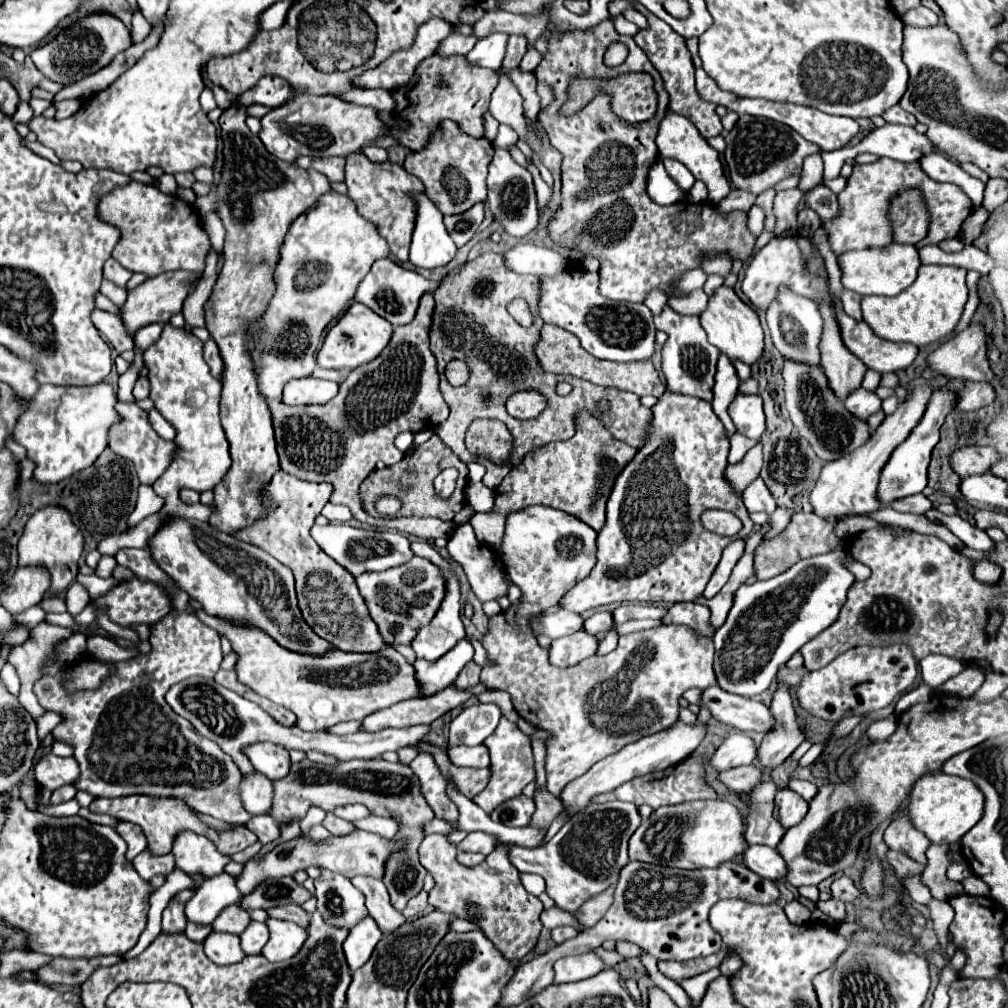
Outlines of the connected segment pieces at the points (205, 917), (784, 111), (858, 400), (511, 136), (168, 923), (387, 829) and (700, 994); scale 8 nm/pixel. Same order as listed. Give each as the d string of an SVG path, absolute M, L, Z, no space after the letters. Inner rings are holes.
M222 872L204 880L196 888L194 898L186 902L186 916L190 922L212 924L226 906L238 904L240 898L242 894L236 886L236 876Z
M698 68L696 70L696 90L700 94L700 98L704 98L706 102L712 104L720 104L732 112L738 114L750 114L750 116L762 116L762 118L770 118L776 122L782 122L790 128L794 128L800 136L804 136L808 142L814 142L816 146L820 146L822 152L830 152L830 150L838 150L842 146L846 146L860 130L858 122L846 116L828 116L820 110L812 110L810 106L798 106L798 104L780 104L780 102L770 102L770 100L752 100L752 98L738 98L732 92L724 92L716 86L716 82L712 82L712 78Z
M862 386L858 388L858 390L852 390L846 398L844 398L844 404L846 404L846 408L854 414L854 416L858 416L858 418L862 418L862 420L866 420L870 414L874 414L876 410L880 410L880 398L874 394L874 392L868 392L868 390L864 390Z
M500 124L500 132L498 132L496 140L494 140L494 142L496 142L496 146L500 146L500 148L508 150L508 146L516 144L516 140L518 140L516 130L514 130L512 126L508 126L508 124Z
M170 900L170 904L164 910L162 918L162 930L164 932L182 932L186 928L186 918L184 918L184 904Z
M368 816L368 818L362 818L354 824L366 832L374 832L374 834L378 832L378 834L382 834L382 838L388 838L388 840L394 838L398 832L396 822L390 822L390 818L380 818L380 816Z
M714 968L714 970L708 970L708 972L704 972L704 974L698 974L698 976L694 976L694 978L682 980L680 986L688 992L688 996L692 998L692 1002L700 1002L700 1000L704 998L704 994L706 994L708 984L710 984L714 978L718 978L718 976L720 976L720 970Z

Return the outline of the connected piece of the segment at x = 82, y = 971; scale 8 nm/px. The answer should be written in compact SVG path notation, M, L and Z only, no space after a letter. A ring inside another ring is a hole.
M102 956L94 960L68 960L68 958L54 958L48 966L36 970L36 976L50 984L68 984L68 986L80 986L86 982L88 974L94 972L98 966L112 966L116 962L122 962L120 956Z

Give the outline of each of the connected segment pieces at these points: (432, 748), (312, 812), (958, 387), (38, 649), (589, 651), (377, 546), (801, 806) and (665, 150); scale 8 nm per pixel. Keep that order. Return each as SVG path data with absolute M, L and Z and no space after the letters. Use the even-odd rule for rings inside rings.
M418 742L418 750L432 754L434 756L434 762L440 768L440 774L444 778L450 778L454 782L456 790L460 794L464 794L466 798L472 800L476 794L480 794L486 788L488 778L490 778L490 770L488 768L474 770L474 768L458 768L458 766L452 766L452 762L448 760L446 748L440 748L440 746L430 744L430 742Z
M311 807L306 816L300 821L300 828L307 832L312 826L322 823L326 817L326 812L318 807Z
M954 378L954 380L950 380L946 386L936 388L936 390L932 392L932 398L930 398L930 402L928 402L928 408L926 408L924 418L920 420L920 424L912 430L910 438L908 438L904 444L900 444L900 446L892 452L888 464L886 464L884 470L882 470L880 486L878 486L878 496L880 496L880 500L884 502L884 506L888 506L890 500L906 498L906 496L918 494L918 492L922 492L922 490L926 488L926 482L928 482L928 480L926 480L926 472L928 472L928 464L930 464L930 454L932 454L932 448L934 448L934 446L938 444L938 440L940 440L940 426L944 424L946 414L950 414L950 412L954 410L956 402L958 402L958 396L960 396L960 392L964 390L964 384L966 384L964 378L962 378L962 380L960 380L960 378Z
M38 624L36 628L32 628L28 640L14 646L14 650L8 656L8 662L16 666L20 682L22 682L18 700L34 718L42 716L46 710L38 704L32 692L32 686L44 672L44 662L52 660L52 654L56 654L58 650L56 644L70 638L70 634L72 634L70 628Z
M586 630L552 640L550 644L550 664L558 668L568 668L578 664L580 660L594 656L598 648L598 640Z
M330 524L330 526L314 526L312 536L330 558L334 558L354 576L368 570L374 570L374 572L388 570L410 562L414 556L410 550L410 540L400 532L376 532L376 530L352 528L348 524Z
M784 788L784 790L778 790L776 794L776 806L778 806L778 814L780 814L780 822L782 826L786 828L792 828L796 826L804 814L808 812L808 802L802 800L800 796L796 796L792 790Z
M666 110L666 116L660 122L656 146L660 150L660 158L680 160L694 174L694 178L702 180L708 186L708 202L718 204L730 192L730 182L724 174L724 168L722 168L722 162L720 162L716 150L712 150L712 146L708 146L708 140L696 130L696 126L692 126L692 122L688 122L686 116L672 114L670 110Z

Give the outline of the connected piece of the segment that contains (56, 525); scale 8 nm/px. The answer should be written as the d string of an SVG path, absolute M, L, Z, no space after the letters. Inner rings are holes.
M46 506L26 522L24 534L18 542L20 566L46 566L52 574L52 586L48 594L60 594L78 574L78 558L82 554L82 548L84 536L80 528L72 522L72 514L68 514L62 506Z

